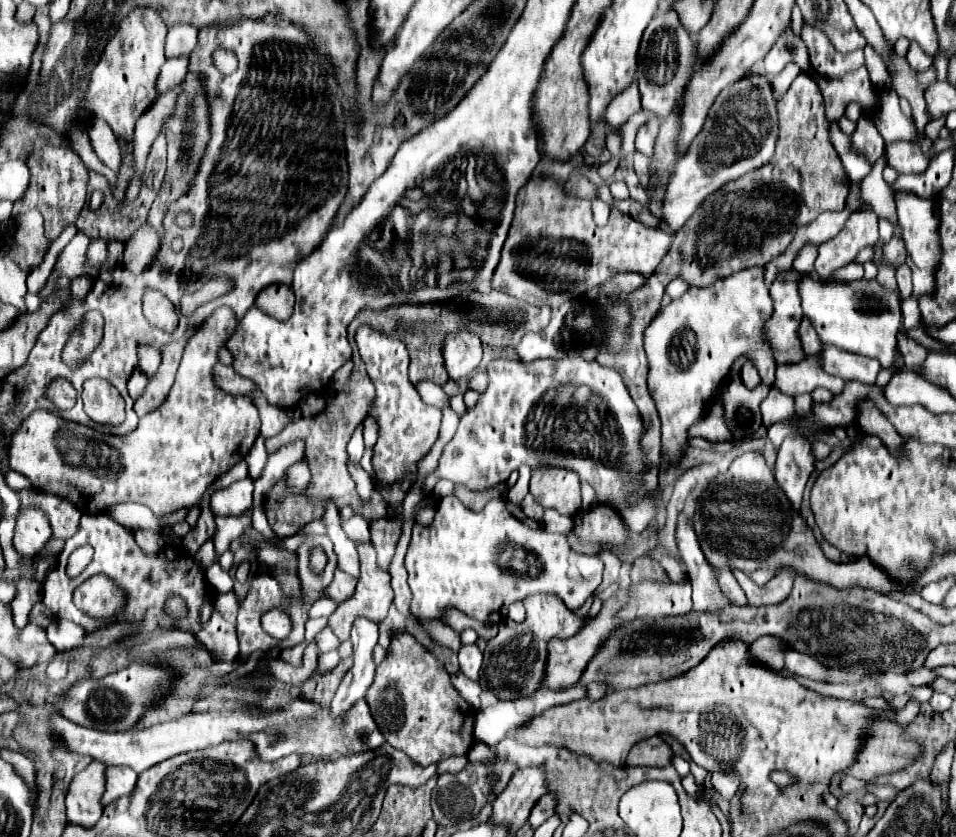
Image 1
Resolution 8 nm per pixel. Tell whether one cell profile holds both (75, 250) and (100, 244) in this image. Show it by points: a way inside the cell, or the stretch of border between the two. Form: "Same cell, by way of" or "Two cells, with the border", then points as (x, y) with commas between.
Two cells, with the border (91, 240), (87, 252), (89, 264), (91, 266), (100, 266)

